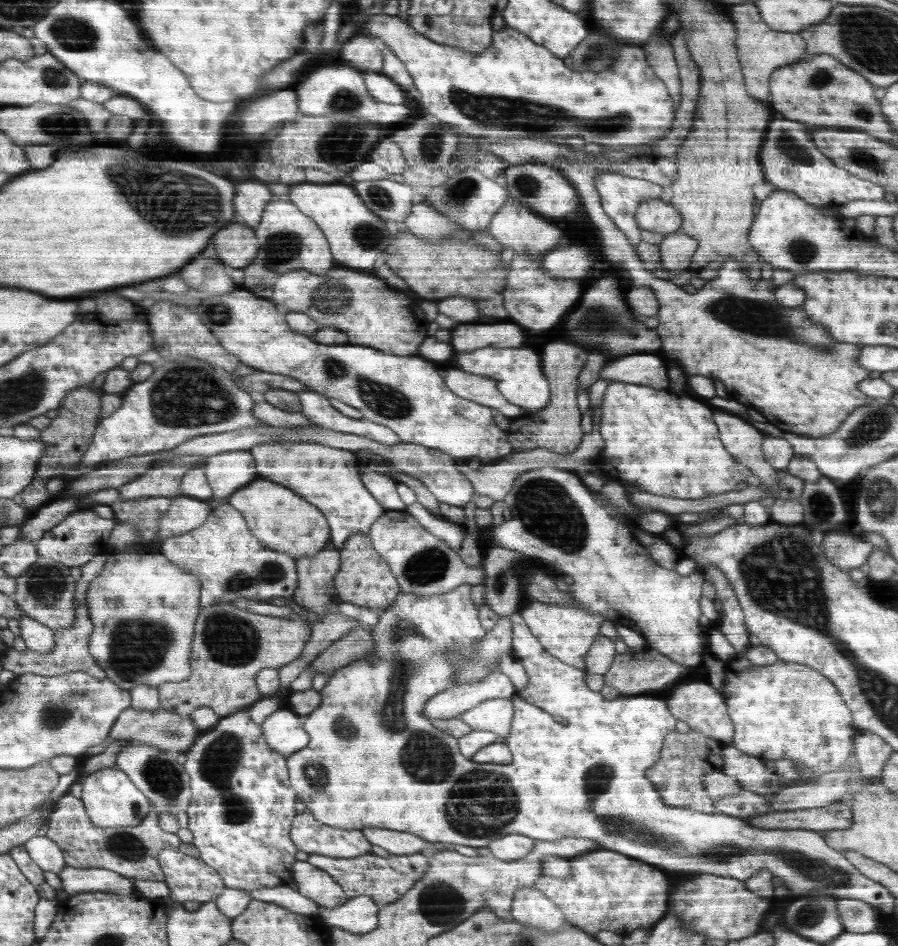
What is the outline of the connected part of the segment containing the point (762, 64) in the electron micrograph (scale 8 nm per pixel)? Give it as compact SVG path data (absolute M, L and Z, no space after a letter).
M753 2L725 6L725 9L735 24L739 58L748 93L756 100L767 102L770 99L770 75L778 68L807 58L806 42L799 33L776 31L766 24L760 18L758 7Z

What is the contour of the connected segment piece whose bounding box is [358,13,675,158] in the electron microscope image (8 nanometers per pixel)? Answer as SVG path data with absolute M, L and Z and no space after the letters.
M384 13L379 15L370 15L368 20L358 26L359 32L364 32L366 36L370 38L376 38L381 41L382 47L392 50L393 54L396 54L401 62L405 66L405 70L411 74L414 86L415 94L423 106L423 113L436 116L442 123L448 123L450 126L461 129L462 134L472 135L474 137L488 137L494 141L498 139L534 139L538 141L548 142L564 142L566 138L572 136L584 138L588 145L591 146L604 146L612 150L632 150L636 146L640 146L640 151L635 157L655 158L654 145L658 140L663 139L664 136L671 131L675 126L675 113L674 113L674 101L670 97L667 86L654 74L649 68L648 60L646 60L646 54L642 47L636 45L626 45L626 47L620 47L616 51L616 59L612 63L611 68L604 70L603 72L573 72L566 68L563 63L563 59L557 57L555 53L552 53L544 45L536 44L531 37L526 36L522 32L514 28L502 28L500 32L494 34L496 38L496 44L492 48L488 47L488 50L476 54L474 52L464 52L460 48L452 48L452 46L444 44L436 44L434 40L428 40L428 37L422 33L416 32L415 28L412 28L408 22L403 22L398 16L385 15Z

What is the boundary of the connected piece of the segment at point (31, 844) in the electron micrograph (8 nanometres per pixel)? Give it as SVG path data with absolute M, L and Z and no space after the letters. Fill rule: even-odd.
M48 836L32 837L25 845L31 858L43 869L43 871L62 874L68 866L64 850L58 842Z

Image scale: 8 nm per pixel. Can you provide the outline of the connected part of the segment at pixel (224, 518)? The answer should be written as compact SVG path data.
M231 502L218 505L204 527L166 541L162 547L170 560L200 578L203 608L238 599L270 601L278 596L292 597L298 590L298 567L294 558L261 544L248 528L243 513L232 507Z

